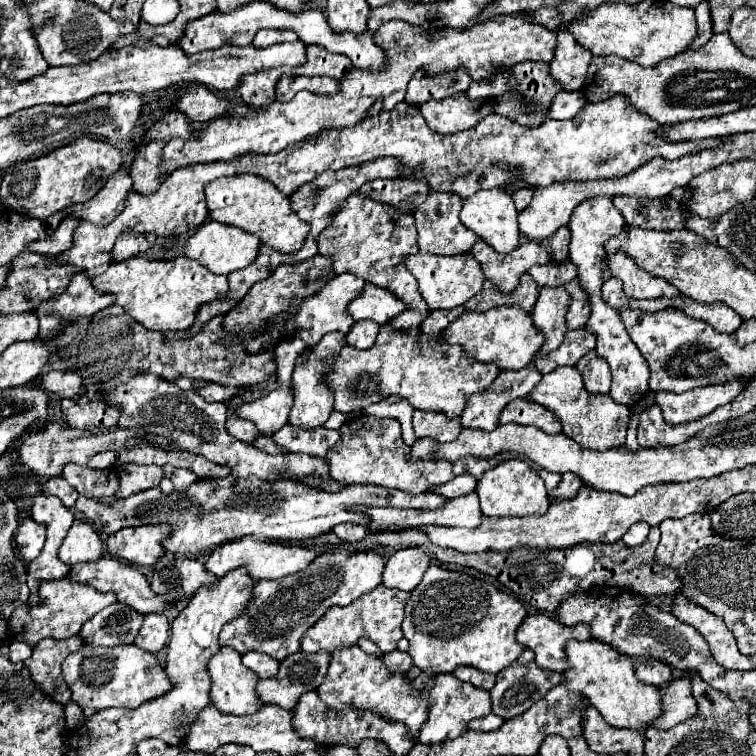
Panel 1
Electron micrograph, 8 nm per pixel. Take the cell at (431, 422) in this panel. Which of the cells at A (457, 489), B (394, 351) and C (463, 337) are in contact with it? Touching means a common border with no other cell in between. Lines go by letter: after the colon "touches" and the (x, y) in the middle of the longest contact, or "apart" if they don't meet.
A: apart
B: touches (436, 411)
C: apart

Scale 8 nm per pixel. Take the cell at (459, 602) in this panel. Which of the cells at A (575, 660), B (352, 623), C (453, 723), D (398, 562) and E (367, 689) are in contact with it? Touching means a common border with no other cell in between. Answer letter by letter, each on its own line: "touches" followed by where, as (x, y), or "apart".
A: apart
B: touches (403, 615)
C: touches (444, 672)
D: touches (420, 579)
E: touches (428, 672)

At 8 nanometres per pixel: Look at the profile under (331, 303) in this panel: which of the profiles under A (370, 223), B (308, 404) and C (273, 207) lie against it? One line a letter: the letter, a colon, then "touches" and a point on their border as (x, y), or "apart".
A: touches (353, 275)
B: touches (325, 334)
C: apart

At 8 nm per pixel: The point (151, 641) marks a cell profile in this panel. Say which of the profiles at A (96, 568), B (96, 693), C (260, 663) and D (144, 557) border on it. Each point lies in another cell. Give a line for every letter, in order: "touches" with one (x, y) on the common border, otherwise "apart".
A: touches (153, 612)
B: touches (144, 649)
C: apart
D: apart

